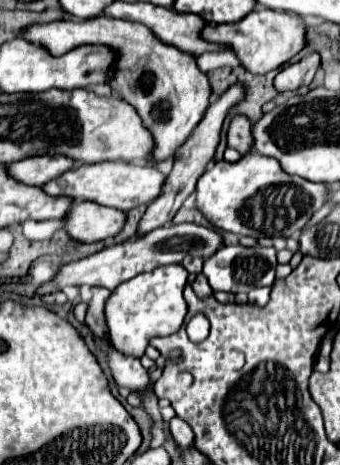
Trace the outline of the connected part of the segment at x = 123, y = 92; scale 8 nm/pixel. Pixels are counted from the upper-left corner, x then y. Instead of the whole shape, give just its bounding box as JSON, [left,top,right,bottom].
[17,16,211,166]

